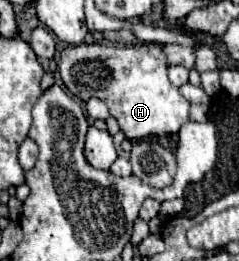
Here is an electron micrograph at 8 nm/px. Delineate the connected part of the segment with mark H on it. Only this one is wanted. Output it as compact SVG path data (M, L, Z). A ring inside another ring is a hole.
M93 42L67 46L57 66L69 92L83 102L93 96L101 98L129 140L177 134L189 120L189 102L169 82L165 54L161 54L159 44L117 46Z

